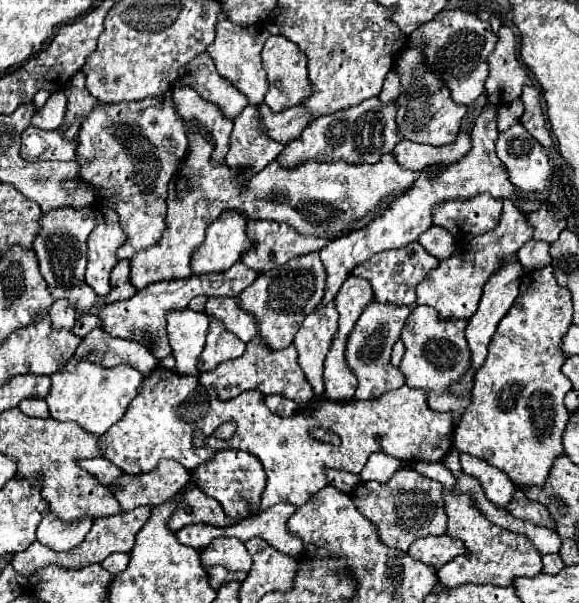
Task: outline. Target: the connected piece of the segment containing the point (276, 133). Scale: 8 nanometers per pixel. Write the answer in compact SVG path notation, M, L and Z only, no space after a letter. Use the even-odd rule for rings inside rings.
M262 103L258 107L258 117L260 117L262 131L270 139L274 139L282 145L288 145L292 139L296 139L302 133L302 129L308 125L308 121L312 123L312 117L308 117L308 111L300 105L274 113L274 111L270 111L268 105Z

